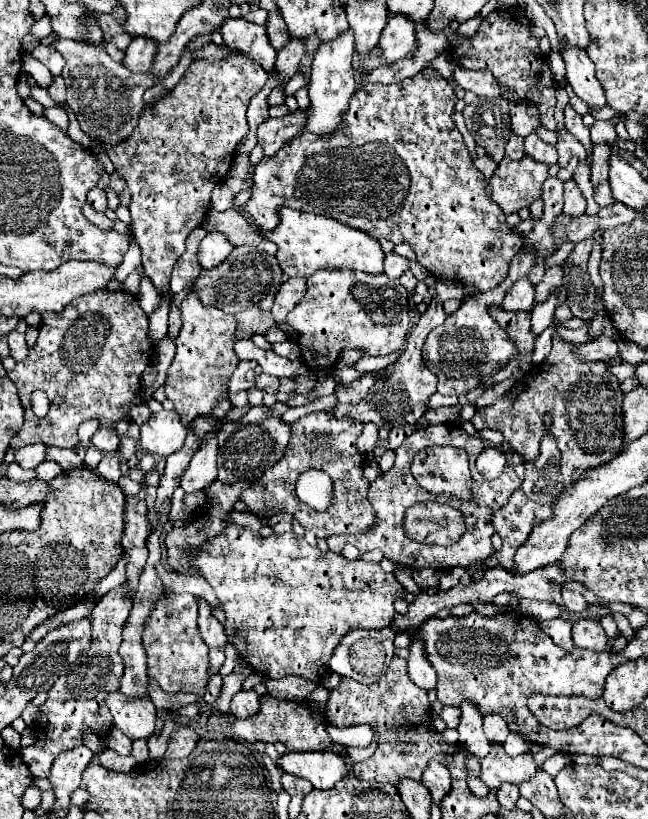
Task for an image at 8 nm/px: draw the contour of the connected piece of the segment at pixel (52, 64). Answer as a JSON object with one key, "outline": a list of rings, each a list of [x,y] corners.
{"outline":[[[40,44],[40,46],[34,48],[32,56],[34,56],[36,60],[40,60],[40,62],[42,62],[54,76],[60,76],[60,74],[62,74],[64,58],[62,58],[60,52],[56,52],[52,46],[44,46],[44,44]]]}

